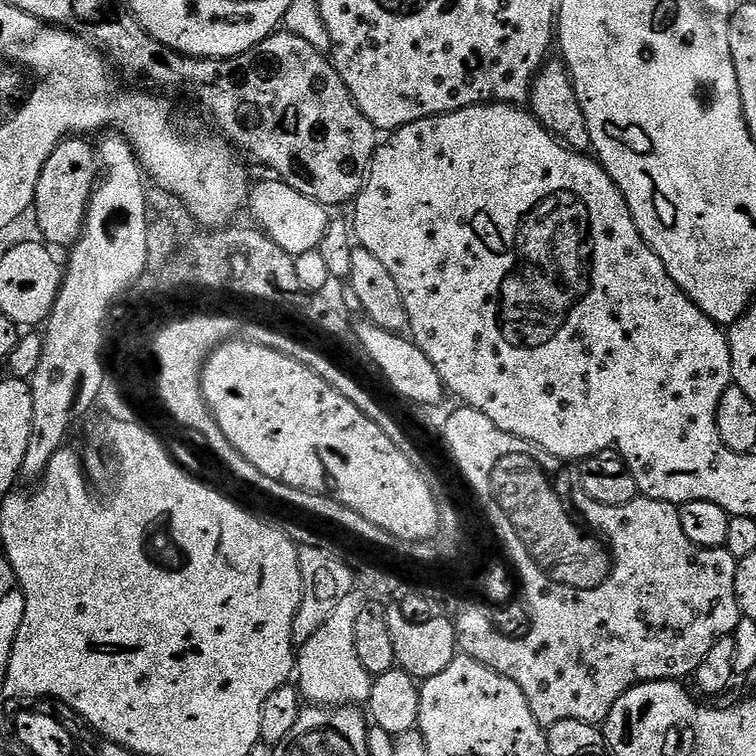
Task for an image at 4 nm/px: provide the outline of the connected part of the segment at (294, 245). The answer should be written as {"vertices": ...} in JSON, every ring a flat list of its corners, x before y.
{"vertices":[[279,178,264,180,261,184,251,185,246,196,246,208,252,211,265,236,269,236,280,247,281,253,289,252,292,258,317,251,330,223,329,209,314,202,309,196,302,195]]}

